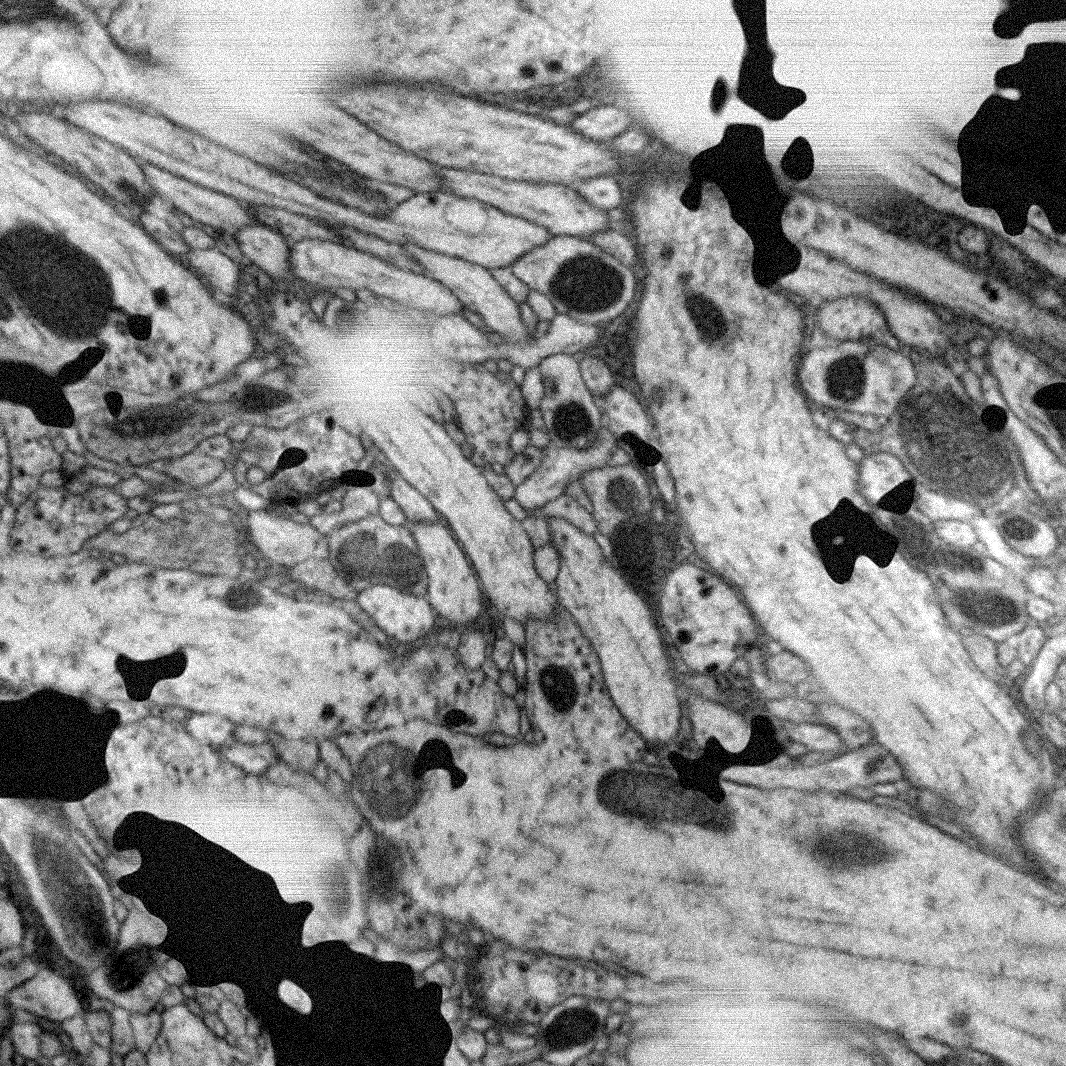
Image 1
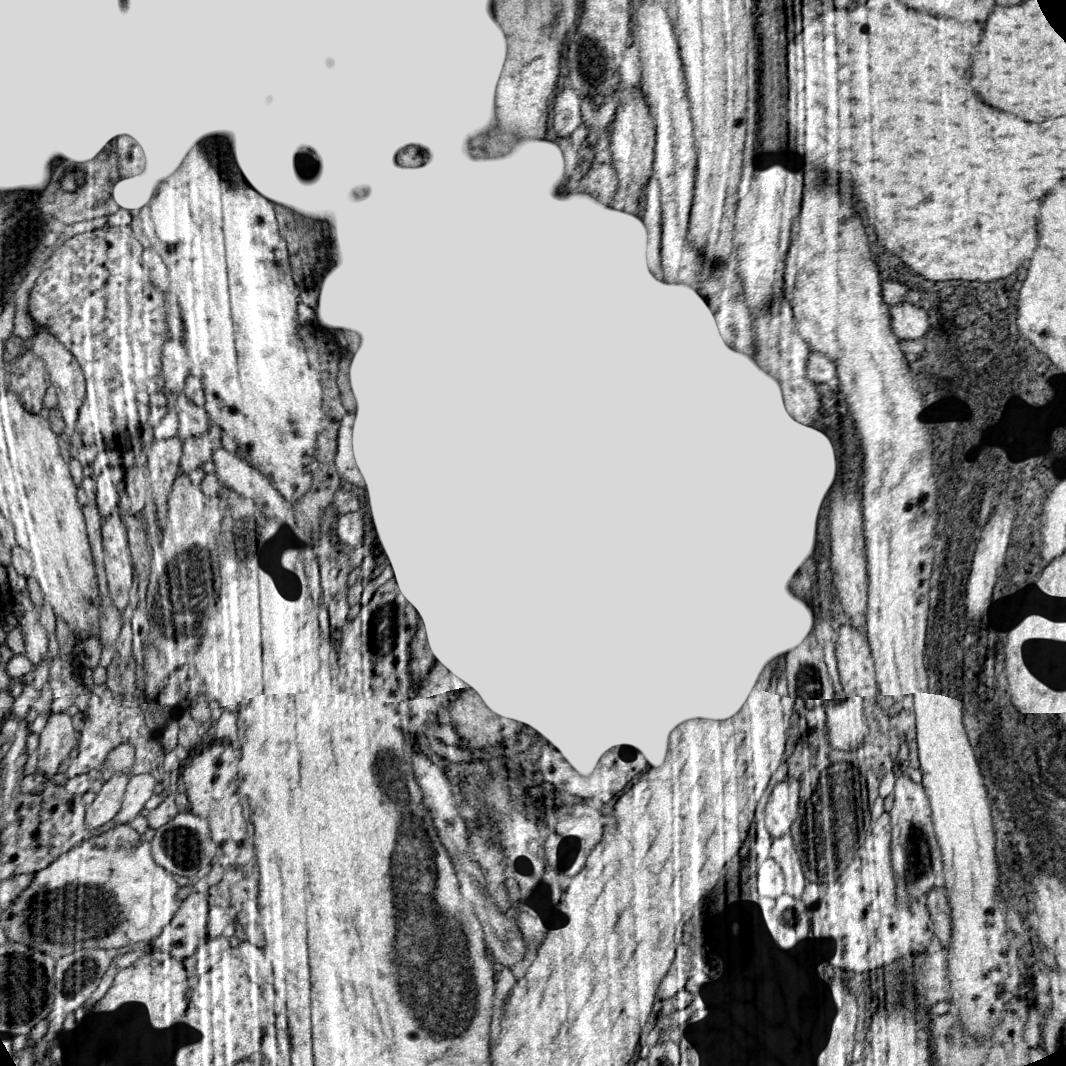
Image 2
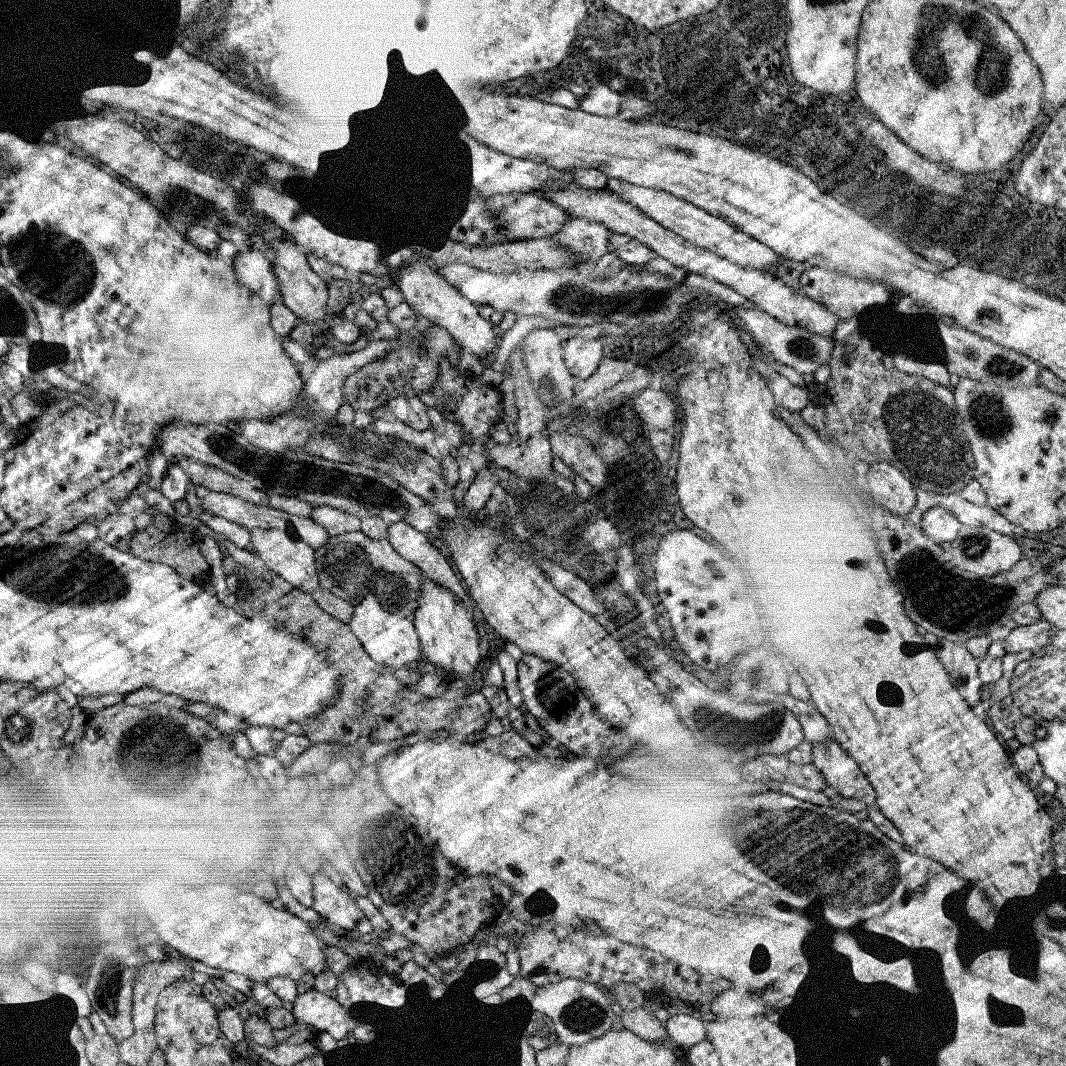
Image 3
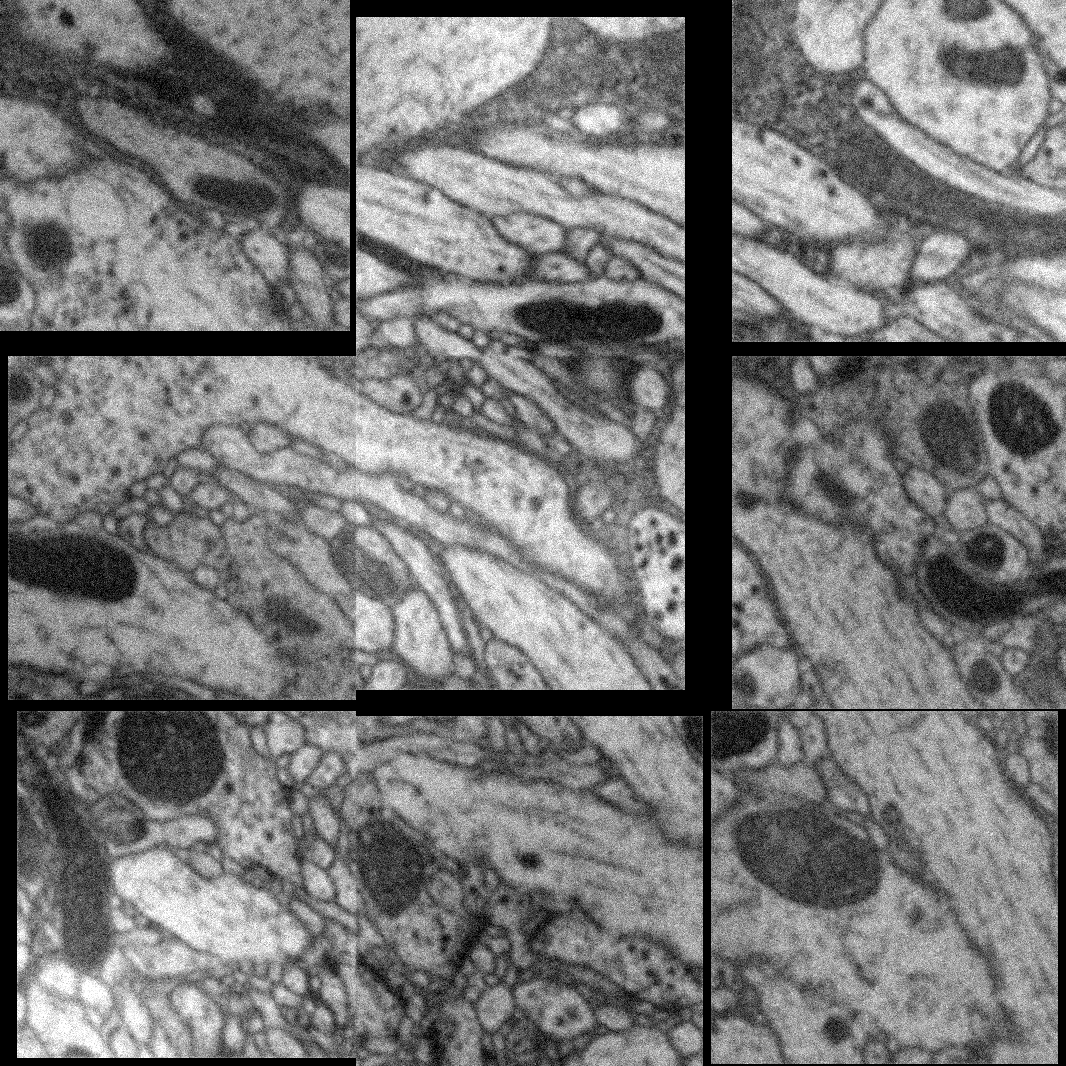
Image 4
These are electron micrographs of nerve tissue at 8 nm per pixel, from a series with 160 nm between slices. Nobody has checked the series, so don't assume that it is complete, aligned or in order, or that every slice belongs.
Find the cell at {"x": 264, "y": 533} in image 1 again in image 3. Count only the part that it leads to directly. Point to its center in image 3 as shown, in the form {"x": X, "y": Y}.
{"x": 292, "y": 559}

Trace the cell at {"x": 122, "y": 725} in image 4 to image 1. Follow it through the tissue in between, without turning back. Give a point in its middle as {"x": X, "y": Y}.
{"x": 139, "y": 784}

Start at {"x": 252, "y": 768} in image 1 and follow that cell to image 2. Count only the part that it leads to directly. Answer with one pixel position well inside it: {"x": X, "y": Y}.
{"x": 193, "y": 420}

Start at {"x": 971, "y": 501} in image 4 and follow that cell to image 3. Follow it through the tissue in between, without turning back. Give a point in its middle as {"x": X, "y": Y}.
{"x": 940, "y": 525}

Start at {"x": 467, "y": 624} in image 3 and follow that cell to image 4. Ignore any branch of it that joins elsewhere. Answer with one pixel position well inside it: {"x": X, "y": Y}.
{"x": 421, "y": 640}

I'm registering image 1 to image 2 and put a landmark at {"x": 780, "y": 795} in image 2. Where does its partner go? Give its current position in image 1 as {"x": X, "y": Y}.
{"x": 879, "y": 485}

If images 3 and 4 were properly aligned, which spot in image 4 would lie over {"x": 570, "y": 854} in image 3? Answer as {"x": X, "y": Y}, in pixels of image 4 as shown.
{"x": 562, "y": 859}

